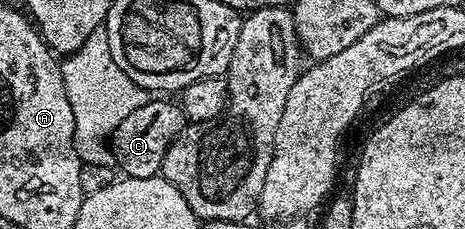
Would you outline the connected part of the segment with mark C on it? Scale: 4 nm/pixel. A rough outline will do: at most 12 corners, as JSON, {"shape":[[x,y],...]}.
{"shape":[[151,99],[110,136],[125,176],[159,176],[184,124],[181,104]]}

